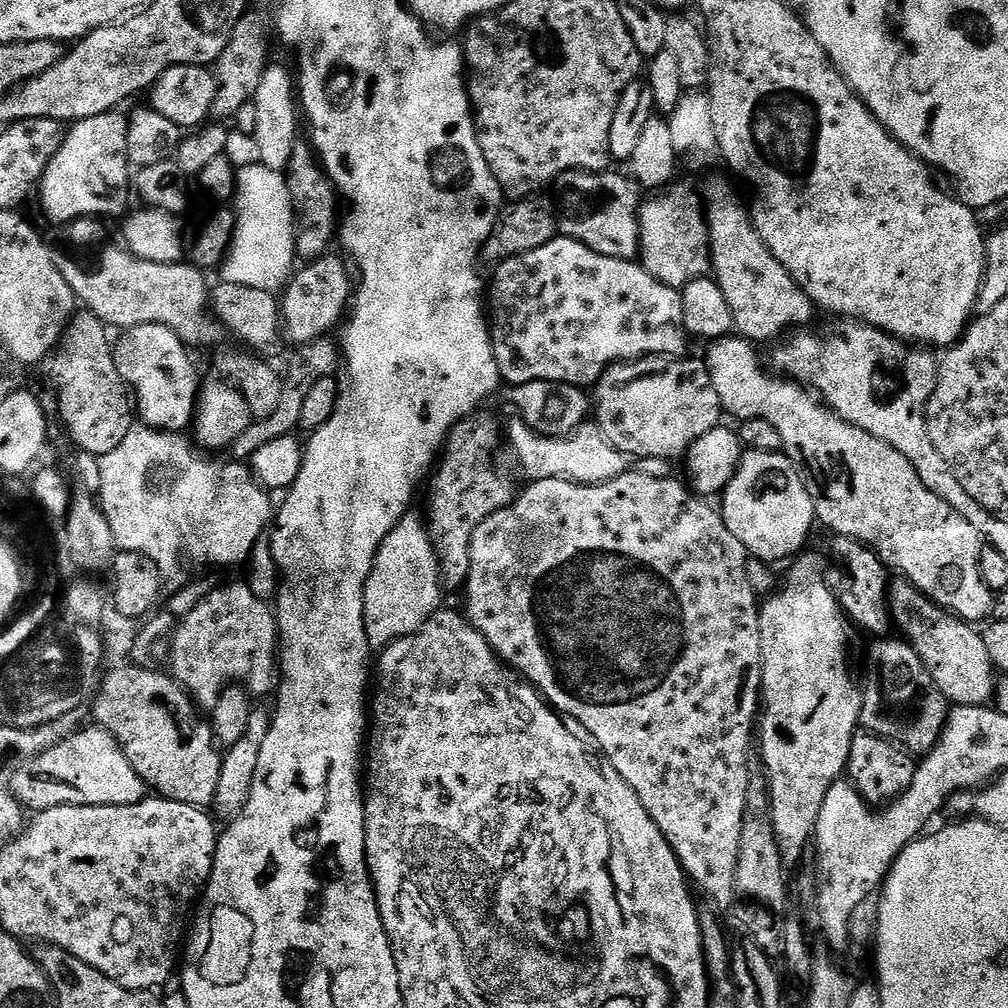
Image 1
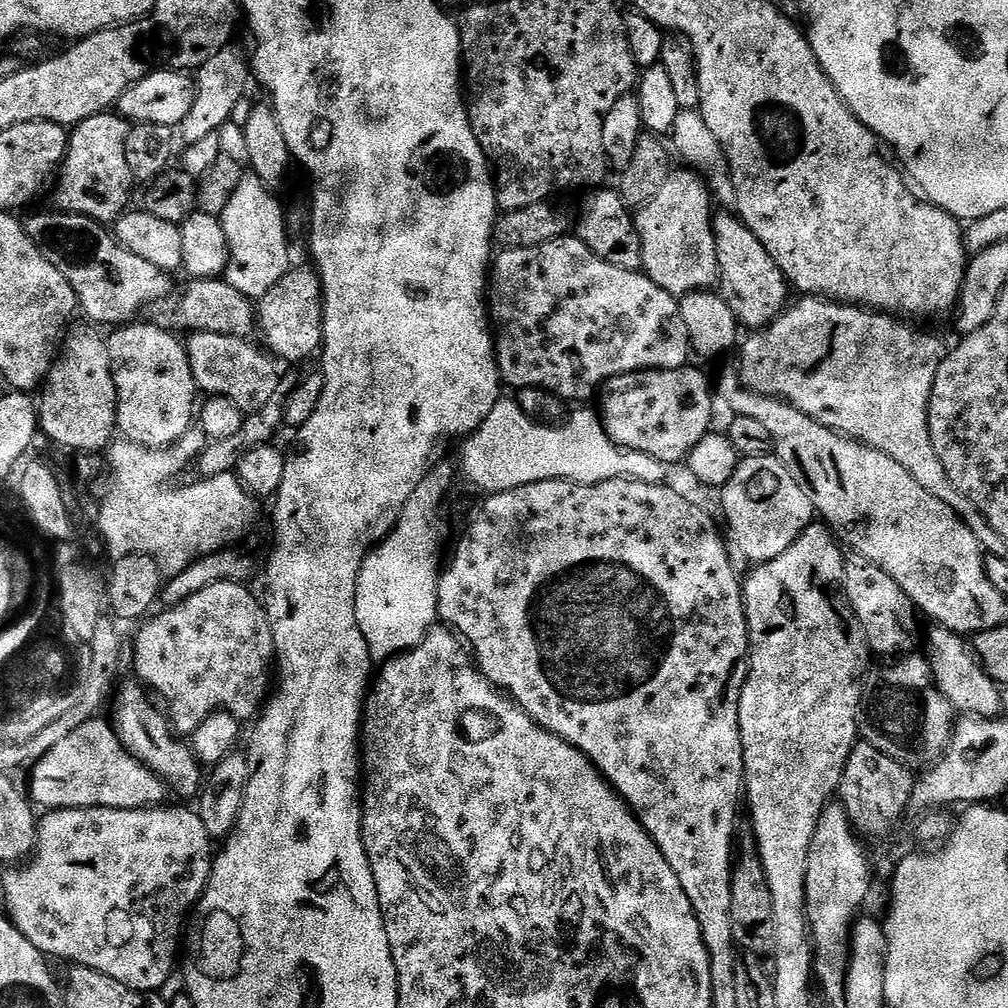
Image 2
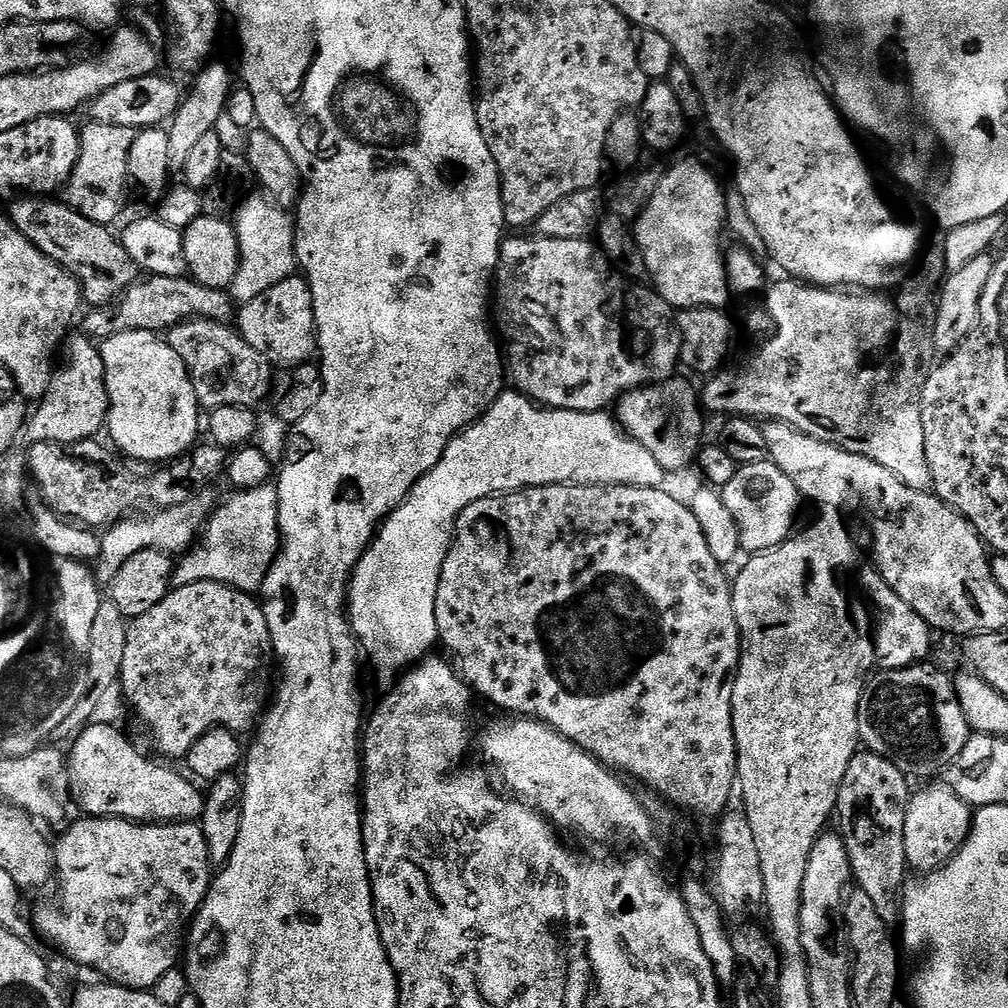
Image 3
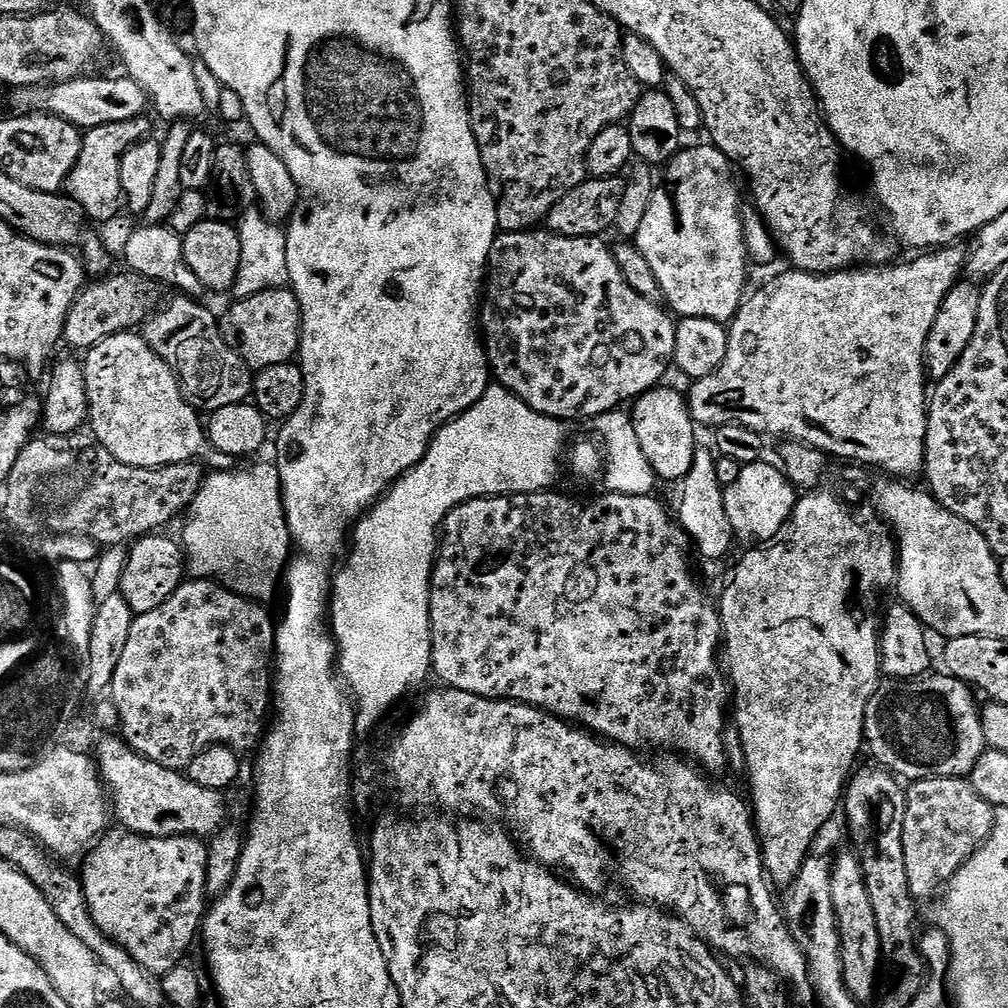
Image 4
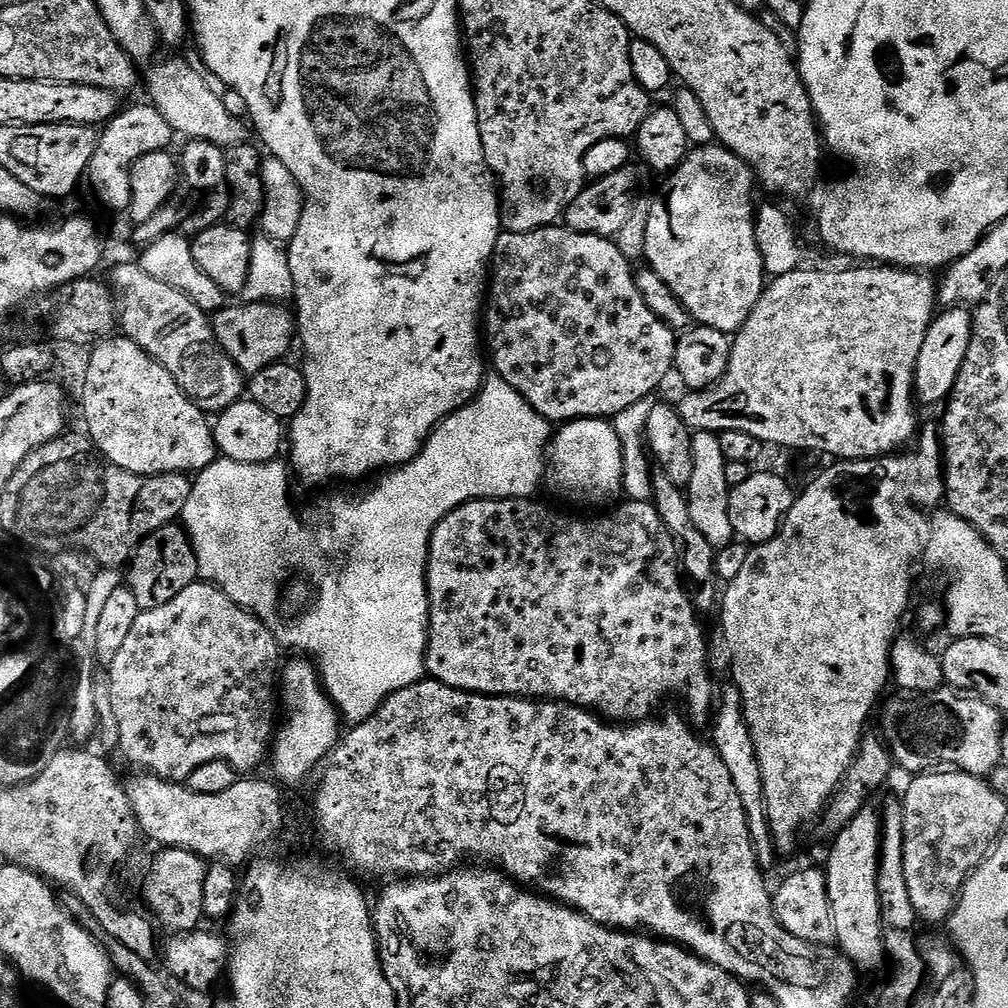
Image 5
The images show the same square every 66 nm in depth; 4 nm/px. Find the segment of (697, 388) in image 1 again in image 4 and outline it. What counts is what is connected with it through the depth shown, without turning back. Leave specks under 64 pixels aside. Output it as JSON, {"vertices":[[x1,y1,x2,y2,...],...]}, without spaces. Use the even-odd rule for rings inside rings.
{"vertices":[[657,386,651,388,646,394,642,394,631,405,630,415,638,434,638,442,642,442,642,454,650,458,650,466,656,471,657,477,661,481,680,482,683,481,694,462,698,447,698,441,696,441,698,425,690,414,685,393,679,392,676,388,664,387]]}

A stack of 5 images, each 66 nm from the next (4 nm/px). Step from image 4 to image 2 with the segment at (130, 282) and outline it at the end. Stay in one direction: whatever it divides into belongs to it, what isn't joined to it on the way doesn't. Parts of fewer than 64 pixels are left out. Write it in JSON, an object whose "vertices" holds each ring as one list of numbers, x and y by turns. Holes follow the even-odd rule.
{"vertices":[[224,278,215,280,189,279,180,296,173,294,166,300,151,305,150,322,162,330,173,334,194,332,217,332,227,336,249,339,258,328,258,308,254,300,234,289]]}

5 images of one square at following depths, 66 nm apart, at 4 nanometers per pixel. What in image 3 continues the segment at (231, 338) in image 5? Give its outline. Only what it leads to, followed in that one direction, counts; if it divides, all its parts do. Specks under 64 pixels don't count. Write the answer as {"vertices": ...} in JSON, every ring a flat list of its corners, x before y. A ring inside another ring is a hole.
{"vertices":[[300,274,288,276,253,301,244,302,234,324,242,339,251,348,258,350,258,354,262,354,262,358,266,358,269,364,280,370,309,363,317,351,314,300,308,281]]}

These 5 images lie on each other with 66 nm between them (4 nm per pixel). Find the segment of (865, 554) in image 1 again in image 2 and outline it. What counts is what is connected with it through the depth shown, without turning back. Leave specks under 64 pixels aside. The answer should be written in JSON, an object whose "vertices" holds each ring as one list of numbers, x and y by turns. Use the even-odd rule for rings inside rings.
{"vertices":[[849,551,844,556,842,592,846,597,850,612,850,607,852,607,851,615,855,623,859,624,868,642,869,653,873,657,903,658,915,653,919,649,916,648,919,644,921,647,922,628,920,632,921,617,918,615,918,609,908,601,904,591,898,586,898,582,894,582,894,578,890,578,886,570,878,570,878,566,874,566,874,562,866,562,862,554],[846,595,848,595,848,600]]}

